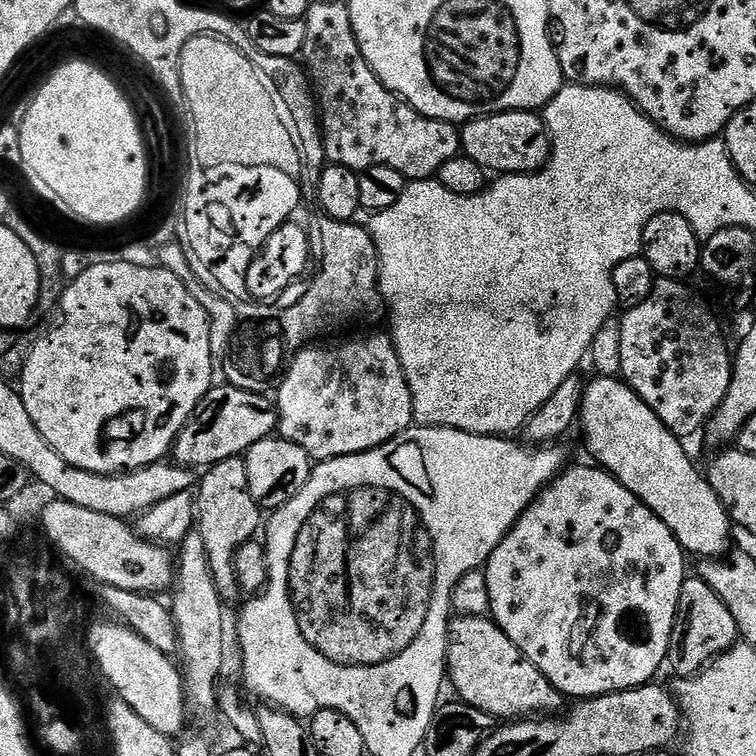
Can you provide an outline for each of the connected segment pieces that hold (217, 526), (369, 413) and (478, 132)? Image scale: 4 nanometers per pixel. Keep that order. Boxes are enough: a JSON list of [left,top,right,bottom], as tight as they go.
[[196,456,262,598],[274,332,413,462],[460,112,552,174]]

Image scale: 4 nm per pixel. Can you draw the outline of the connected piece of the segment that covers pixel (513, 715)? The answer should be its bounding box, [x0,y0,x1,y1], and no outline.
[446,615,566,722]

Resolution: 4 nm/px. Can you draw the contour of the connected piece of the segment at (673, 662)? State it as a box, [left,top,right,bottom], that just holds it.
[667,578,740,678]

